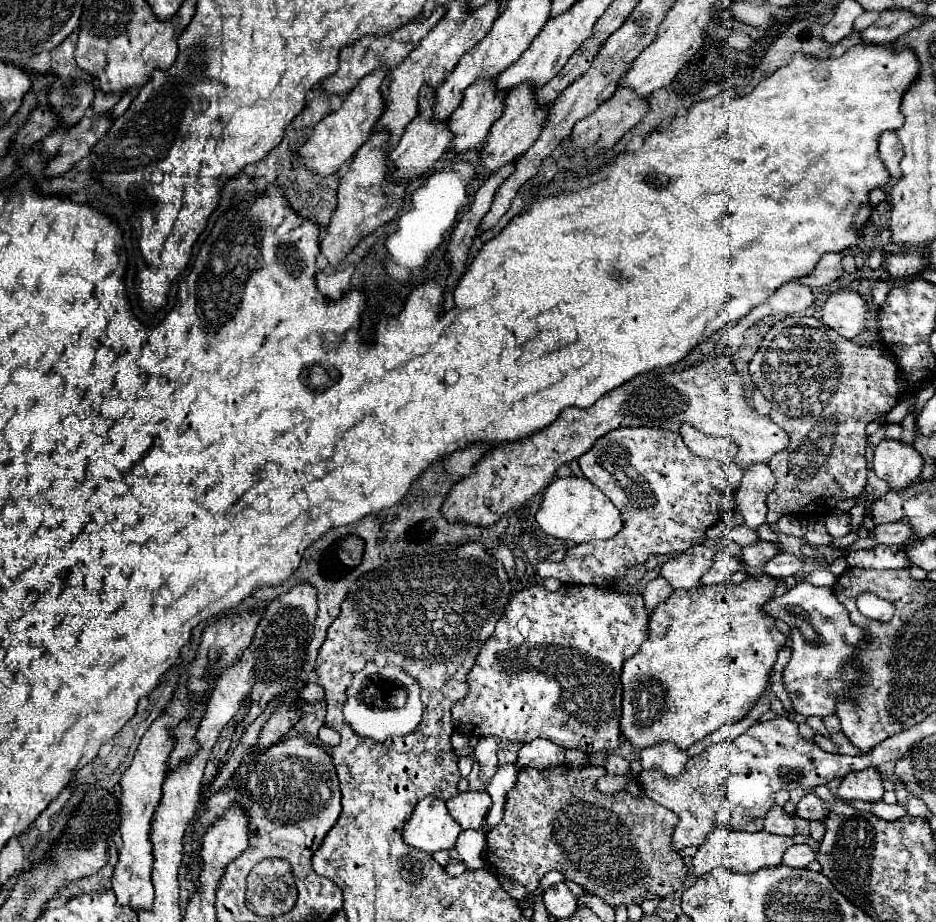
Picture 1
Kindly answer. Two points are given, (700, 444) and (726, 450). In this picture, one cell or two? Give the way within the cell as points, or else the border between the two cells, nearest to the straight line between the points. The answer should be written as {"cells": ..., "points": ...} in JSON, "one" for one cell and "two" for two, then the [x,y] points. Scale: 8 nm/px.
{"cells":"one","points":[[714,446]]}

